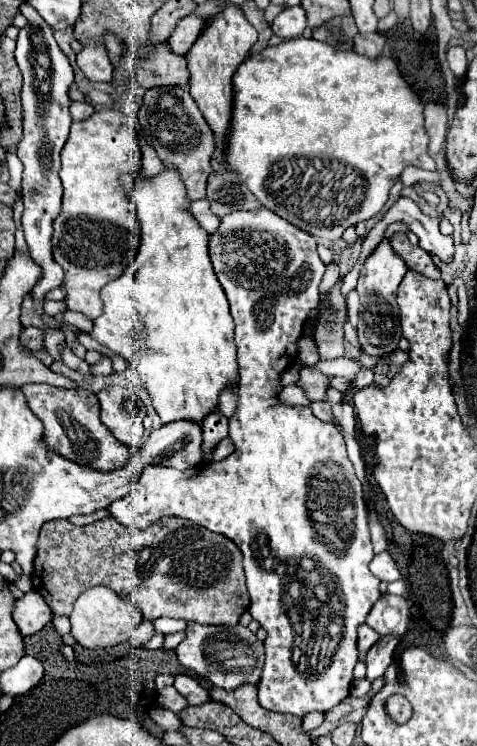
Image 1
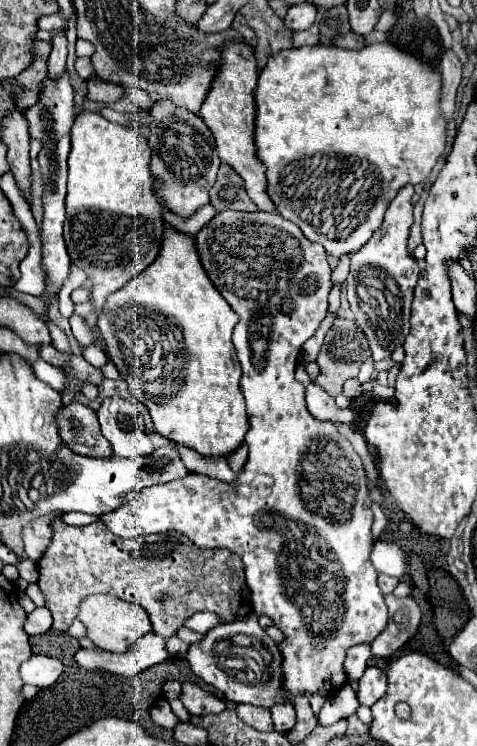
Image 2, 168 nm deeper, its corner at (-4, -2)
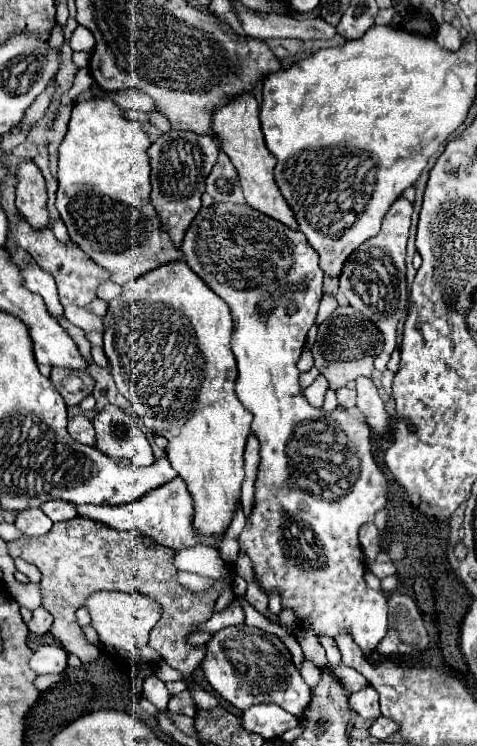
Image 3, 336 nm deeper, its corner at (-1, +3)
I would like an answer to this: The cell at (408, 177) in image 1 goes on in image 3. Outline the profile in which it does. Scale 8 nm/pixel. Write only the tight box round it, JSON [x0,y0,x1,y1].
[340,197,412,371]

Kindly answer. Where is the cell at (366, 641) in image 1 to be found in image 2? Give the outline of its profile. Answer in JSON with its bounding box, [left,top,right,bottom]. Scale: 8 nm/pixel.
[345,644,371,680]

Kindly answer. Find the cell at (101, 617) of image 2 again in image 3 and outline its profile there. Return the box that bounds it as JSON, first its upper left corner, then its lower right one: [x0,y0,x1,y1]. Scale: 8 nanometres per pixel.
[86,591,160,653]

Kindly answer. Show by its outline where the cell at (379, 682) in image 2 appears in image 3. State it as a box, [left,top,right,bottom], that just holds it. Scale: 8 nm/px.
[350,685,380,719]

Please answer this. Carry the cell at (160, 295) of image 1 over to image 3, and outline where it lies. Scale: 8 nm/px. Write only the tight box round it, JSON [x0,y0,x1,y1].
[104,263,252,539]

